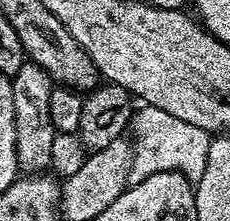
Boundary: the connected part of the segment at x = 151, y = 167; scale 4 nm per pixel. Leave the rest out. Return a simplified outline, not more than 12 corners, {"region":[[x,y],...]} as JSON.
{"region":[[146,104],[130,119],[137,182],[197,182],[210,132]]}

